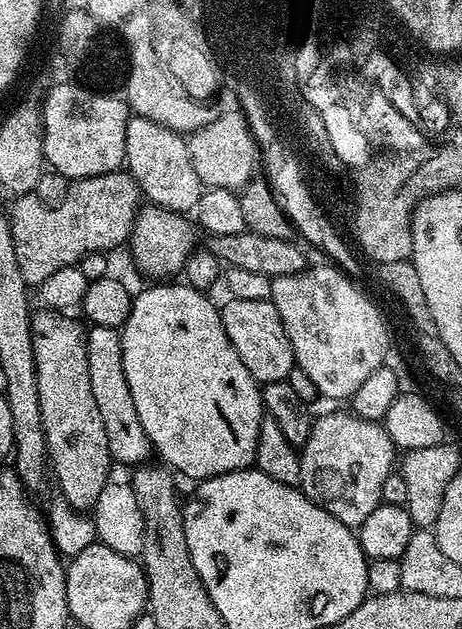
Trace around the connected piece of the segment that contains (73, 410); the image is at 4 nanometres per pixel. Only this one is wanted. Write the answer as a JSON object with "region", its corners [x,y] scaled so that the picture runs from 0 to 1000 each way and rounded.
{"region":[[[84,491],[65,501],[65,529],[67,542],[74,550],[76,564],[76,606],[78,618],[84,625],[84,650],[87,669],[91,671],[93,693],[100,696],[100,722],[104,725],[106,741],[117,741],[117,762],[126,766],[123,785],[141,793],[145,800],[162,808],[186,809],[201,808],[208,790],[216,790],[216,777],[225,777],[225,771],[240,760],[238,741],[242,731],[238,728],[238,715],[234,714],[234,698],[225,688],[225,669],[216,665],[216,650],[208,644],[208,631],[199,631],[199,599],[190,599],[190,561],[186,560],[186,526],[180,515],[167,514],[160,507],[149,507],[152,501],[136,498],[132,493]]]}

